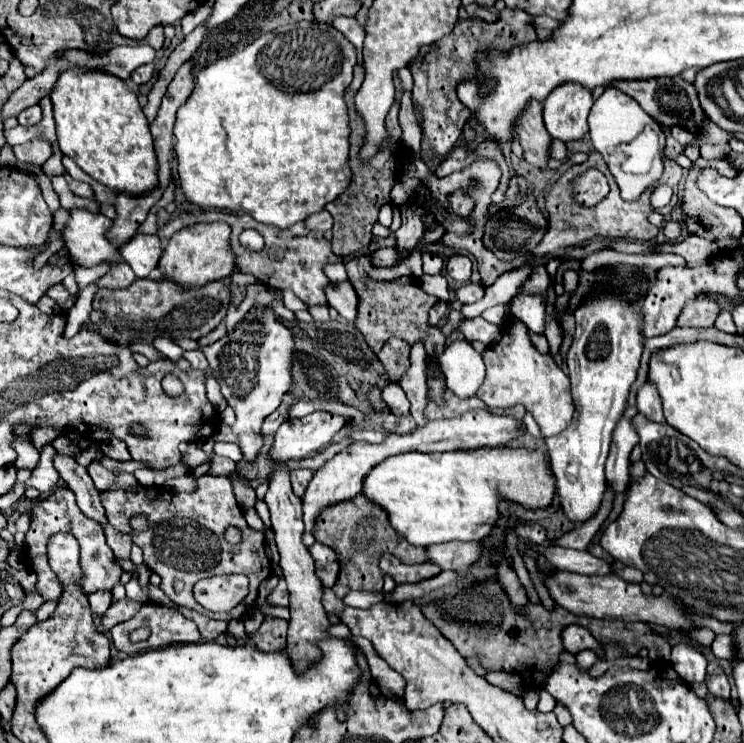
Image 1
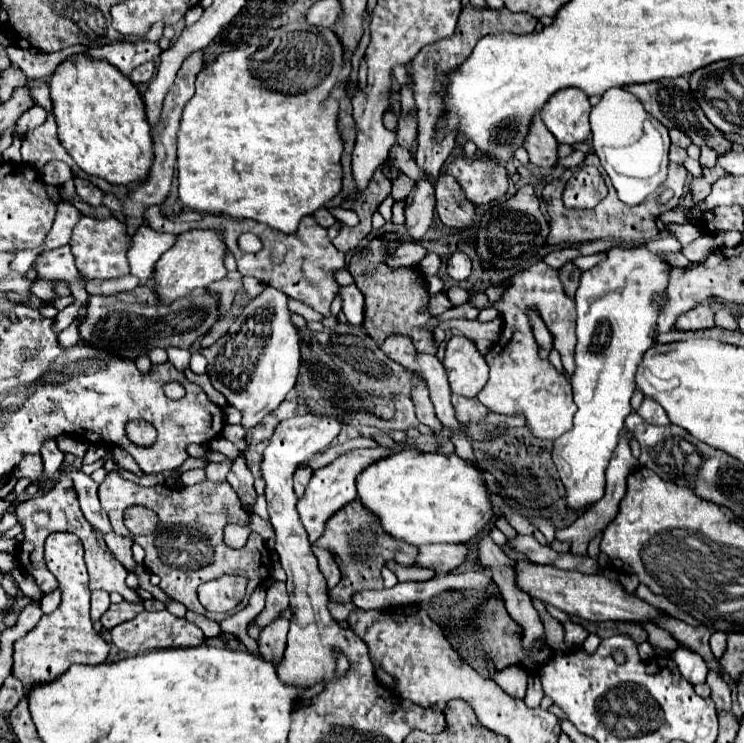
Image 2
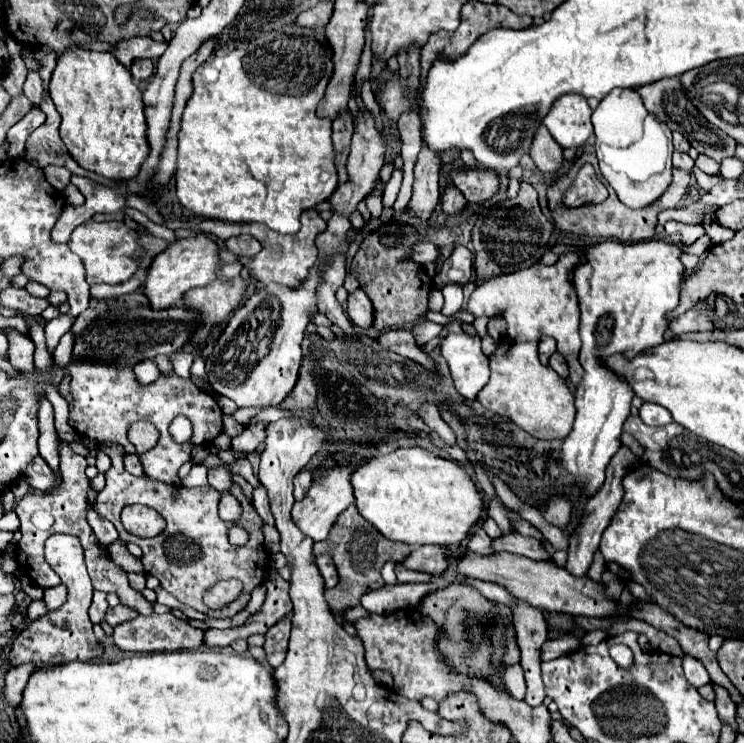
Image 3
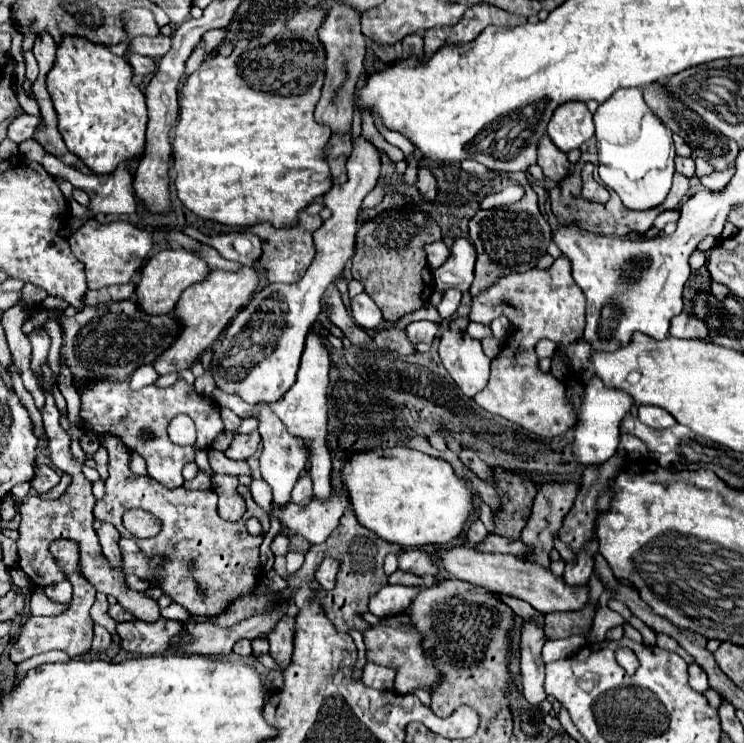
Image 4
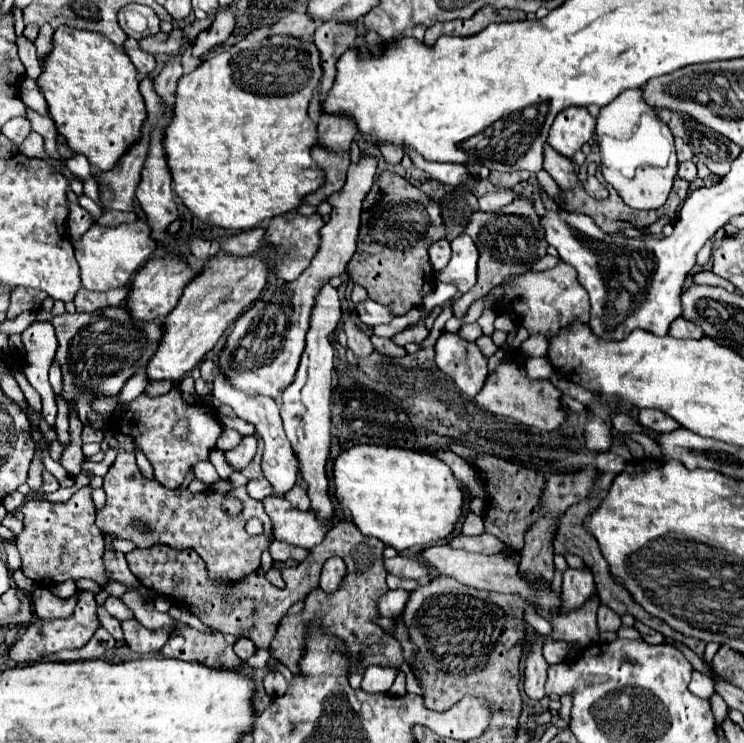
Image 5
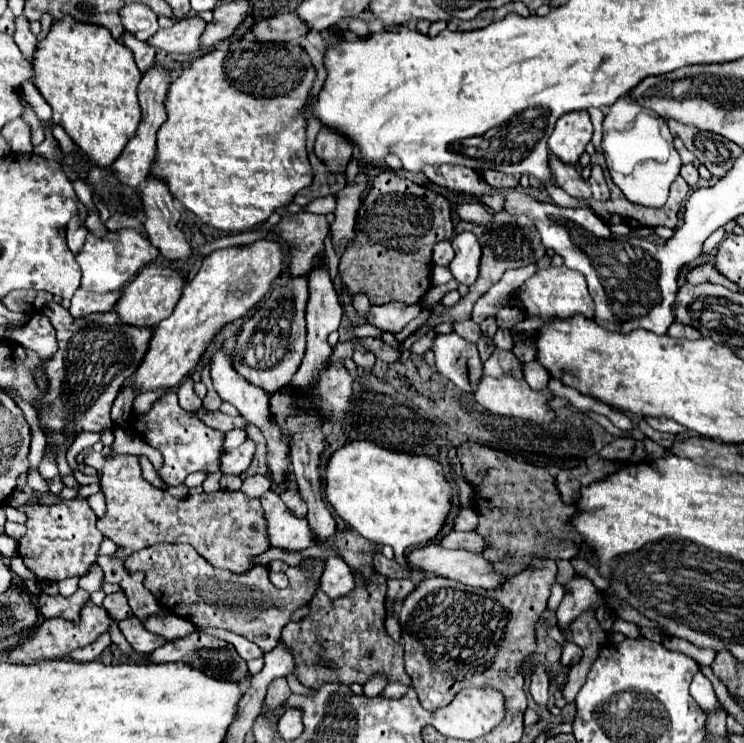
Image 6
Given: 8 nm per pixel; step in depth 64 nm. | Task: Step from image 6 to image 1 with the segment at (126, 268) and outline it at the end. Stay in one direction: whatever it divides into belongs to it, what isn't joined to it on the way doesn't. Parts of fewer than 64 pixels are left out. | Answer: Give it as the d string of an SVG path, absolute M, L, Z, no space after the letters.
M80 208L70 210L70 222L64 230L64 244L76 266L94 268L106 262L114 268L124 262L120 256L120 246L112 244L108 238L112 224L114 222L104 214L92 214Z

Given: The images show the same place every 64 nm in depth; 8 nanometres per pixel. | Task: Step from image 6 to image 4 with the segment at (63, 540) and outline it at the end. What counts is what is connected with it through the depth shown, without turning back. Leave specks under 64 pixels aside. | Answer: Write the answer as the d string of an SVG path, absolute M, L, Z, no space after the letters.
M36 328L28 334L28 340L30 340L30 346L32 346L32 362L30 362L30 370L34 374L34 378L38 380L38 386L40 390L44 392L44 408L42 408L42 418L44 418L44 430L46 430L46 436L48 436L48 458L50 462L64 470L66 474L72 476L72 484L68 486L68 490L56 498L56 500L48 500L48 498L42 498L42 496L28 496L20 502L20 536L18 536L18 556L20 556L20 568L24 570L24 574L32 580L32 584L36 586L50 586L50 584L58 584L64 580L64 572L62 568L56 564L56 558L50 554L50 544L54 540L74 540L78 542L78 548L80 548L80 572L88 578L88 582L98 590L98 592L104 592L108 596L114 596L118 600L120 606L124 606L126 610L130 610L134 614L134 618L138 620L144 620L144 622L156 622L160 620L160 608L156 604L156 600L148 598L144 592L136 592L136 590L130 590L126 588L126 582L124 582L124 574L122 572L116 572L108 566L104 554L102 554L102 546L98 542L98 534L94 530L94 504L96 504L96 498L92 496L92 484L82 476L82 464L76 464L70 454L68 454L68 448L70 448L70 438L66 434L66 430L60 426L60 412L54 404L54 398L52 394L46 390L46 380L44 380L44 372L42 372L42 366L48 362L48 350L50 350L50 336L46 332L46 328Z

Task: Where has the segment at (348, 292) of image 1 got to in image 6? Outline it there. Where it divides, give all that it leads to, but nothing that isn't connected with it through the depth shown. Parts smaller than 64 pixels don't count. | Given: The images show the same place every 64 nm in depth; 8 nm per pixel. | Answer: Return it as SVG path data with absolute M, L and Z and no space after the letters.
M388 302L382 306L372 306L366 320L380 330L386 332L402 332L408 322L412 322L420 314L420 304L404 304L404 302Z

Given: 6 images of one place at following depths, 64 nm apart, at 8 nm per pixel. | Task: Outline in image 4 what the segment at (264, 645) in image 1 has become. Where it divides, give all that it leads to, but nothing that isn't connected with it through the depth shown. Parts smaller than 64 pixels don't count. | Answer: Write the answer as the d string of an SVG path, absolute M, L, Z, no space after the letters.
M284 614L274 630L268 636L270 642L270 656L282 666L290 666L292 650L294 650L294 634L296 634L296 618Z

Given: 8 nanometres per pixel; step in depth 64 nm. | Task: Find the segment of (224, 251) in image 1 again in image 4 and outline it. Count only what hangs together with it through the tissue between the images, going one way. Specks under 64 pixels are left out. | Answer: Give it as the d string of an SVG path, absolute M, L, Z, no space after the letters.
M178 248L178 250L164 250L152 256L146 266L140 272L140 280L136 284L136 304L144 314L168 314L174 310L176 302L180 300L182 292L194 284L200 282L204 276L208 276L208 266L204 260L196 258L194 254Z

